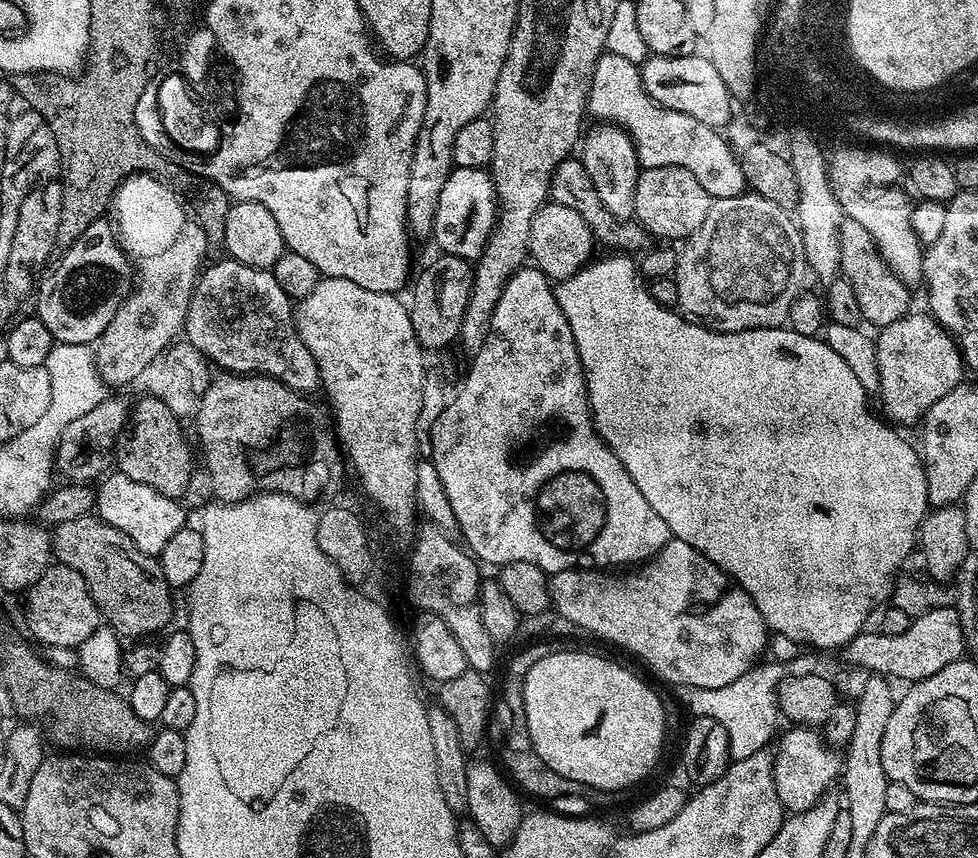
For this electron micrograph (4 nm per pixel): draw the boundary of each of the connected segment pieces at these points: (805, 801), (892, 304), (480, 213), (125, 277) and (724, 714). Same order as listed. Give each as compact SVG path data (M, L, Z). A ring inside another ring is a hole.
M789 727L784 737L779 737L774 748L772 773L774 786L780 799L780 805L789 813L805 812L829 791L832 783L837 783L842 772L841 757L835 756L833 749L825 744L823 735L815 727Z
M845 219L840 228L840 269L843 279L849 280L854 286L854 294L858 294L858 308L861 317L869 320L876 330L890 326L890 322L898 322L903 316L909 315L913 307L909 285L904 283L898 274L884 260L874 238L858 222Z
M453 167L451 174L446 178L446 186L442 186L442 194L438 194L438 210L432 223L432 236L440 247L439 251L469 262L479 260L492 233L492 227L496 224L497 211L496 187L492 185L491 175L483 168Z
M101 218L86 227L83 236L73 242L72 247L60 256L57 268L44 280L35 311L50 330L53 341L62 344L87 344L99 340L110 326L114 314L119 310L124 297L134 284L134 269L131 263L123 262L123 247L117 247L117 237L106 238L110 224Z
M757 663L749 672L742 674L742 678L734 678L730 686L693 688L687 693L689 713L692 716L705 716L714 718L714 722L722 722L728 735L730 757L733 761L750 758L750 754L765 751L768 743L771 745L777 735L776 688L784 679L786 672L776 664L764 663ZM772 735L774 735L773 740Z

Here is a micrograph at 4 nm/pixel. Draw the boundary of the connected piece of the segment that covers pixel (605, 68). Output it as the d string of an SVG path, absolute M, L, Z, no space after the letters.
M608 52L600 57L596 69L592 75L592 84L588 87L587 111L592 112L600 122L619 124L627 135L632 137L632 144L636 147L636 159L644 168L657 168L658 166L682 166L702 182L702 190L710 194L713 200L722 198L734 198L742 196L746 191L746 183L743 176L743 166L737 153L732 153L732 148L720 137L717 129L698 122L698 118L690 118L690 114L682 114L678 110L663 108L661 104L655 104L646 94L644 83L640 77L640 68L632 64L626 58L618 58L618 54Z

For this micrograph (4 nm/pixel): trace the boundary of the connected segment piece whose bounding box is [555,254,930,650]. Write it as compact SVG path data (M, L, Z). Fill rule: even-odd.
M604 254L599 258L593 259L573 274L570 278L559 281L555 294L558 306L561 307L562 314L569 320L569 328L573 332L574 342L578 350L578 358L580 365L584 371L584 383L588 386L588 407L592 410L592 423L596 425L597 432L600 433L604 443L607 444L610 451L622 462L622 466L626 466L626 470L630 474L630 478L634 478L634 482L638 486L638 490L642 490L642 494L646 498L646 502L650 502L650 506L654 506L654 510L658 510L658 514L668 523L669 533L675 539L686 542L690 546L694 546L694 550L698 550L710 562L714 562L714 566L718 566L729 576L735 583L743 588L745 594L754 602L754 606L762 614L764 623L768 625L773 633L781 632L788 640L797 640L800 644L813 644L813 649L828 650L824 648L843 649L845 644L849 644L855 636L865 627L864 624L868 620L868 615L872 612L872 607L880 600L880 595L887 593L893 587L894 577L901 571L900 567L904 564L904 559L917 547L918 533L920 525L923 523L926 513L929 511L930 505L927 498L927 474L924 472L924 462L921 459L921 453L911 448L898 433L895 427L887 428L874 413L868 409L869 393L864 391L861 382L855 378L854 373L850 370L850 366L839 357L838 354L831 349L828 343L823 339L814 336L803 336L800 340L788 340L792 329L787 326L778 328L751 328L750 330L742 330L741 332L717 332L713 329L704 327L699 322L693 322L691 319L685 318L679 311L671 308L663 308L658 302L654 302L651 291L646 287L645 281L642 279L638 271L638 264L631 255L628 254Z

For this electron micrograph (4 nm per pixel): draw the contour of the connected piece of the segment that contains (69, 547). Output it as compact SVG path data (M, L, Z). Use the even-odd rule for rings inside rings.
M99 515L79 516L70 522L55 525L52 536L52 554L59 563L78 574L82 574L107 627L112 628L121 637L148 638L151 637L148 636L151 632L158 631L167 622L168 611L172 608L172 600L168 597L170 585L162 574L159 559L138 550L138 546L134 546L131 538L122 534L122 530L118 530L107 524L105 520L101 520Z

